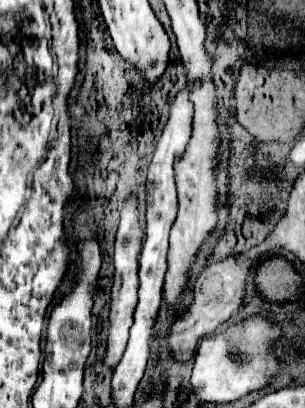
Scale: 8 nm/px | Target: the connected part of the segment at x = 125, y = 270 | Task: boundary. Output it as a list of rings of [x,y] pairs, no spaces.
[[[127,197],[123,211],[121,211],[121,223],[117,229],[115,237],[115,283],[111,291],[111,311],[109,311],[109,345],[105,353],[105,365],[115,367],[125,351],[127,337],[129,337],[129,327],[133,325],[133,311],[137,305],[137,291],[139,291],[139,253],[143,249],[145,241],[145,231],[139,227],[139,209],[137,209],[137,199]]]

